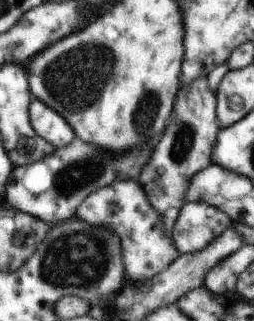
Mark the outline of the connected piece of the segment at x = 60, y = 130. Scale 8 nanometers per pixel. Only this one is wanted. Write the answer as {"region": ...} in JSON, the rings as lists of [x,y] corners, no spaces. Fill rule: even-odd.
{"region":[[[33,99],[29,108],[33,129],[56,148],[68,146],[75,138],[73,128],[53,108]]]}

